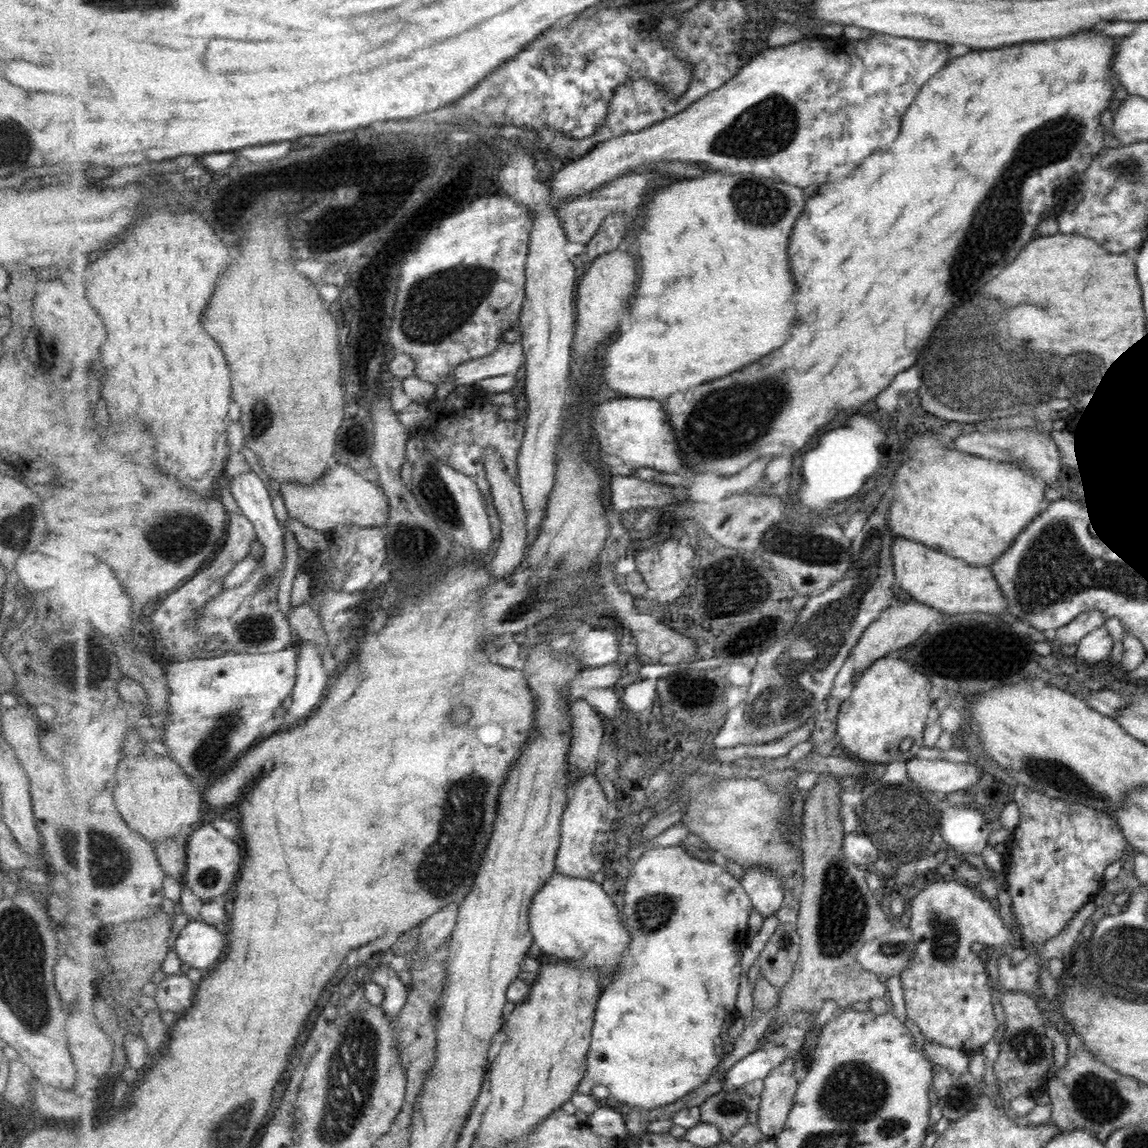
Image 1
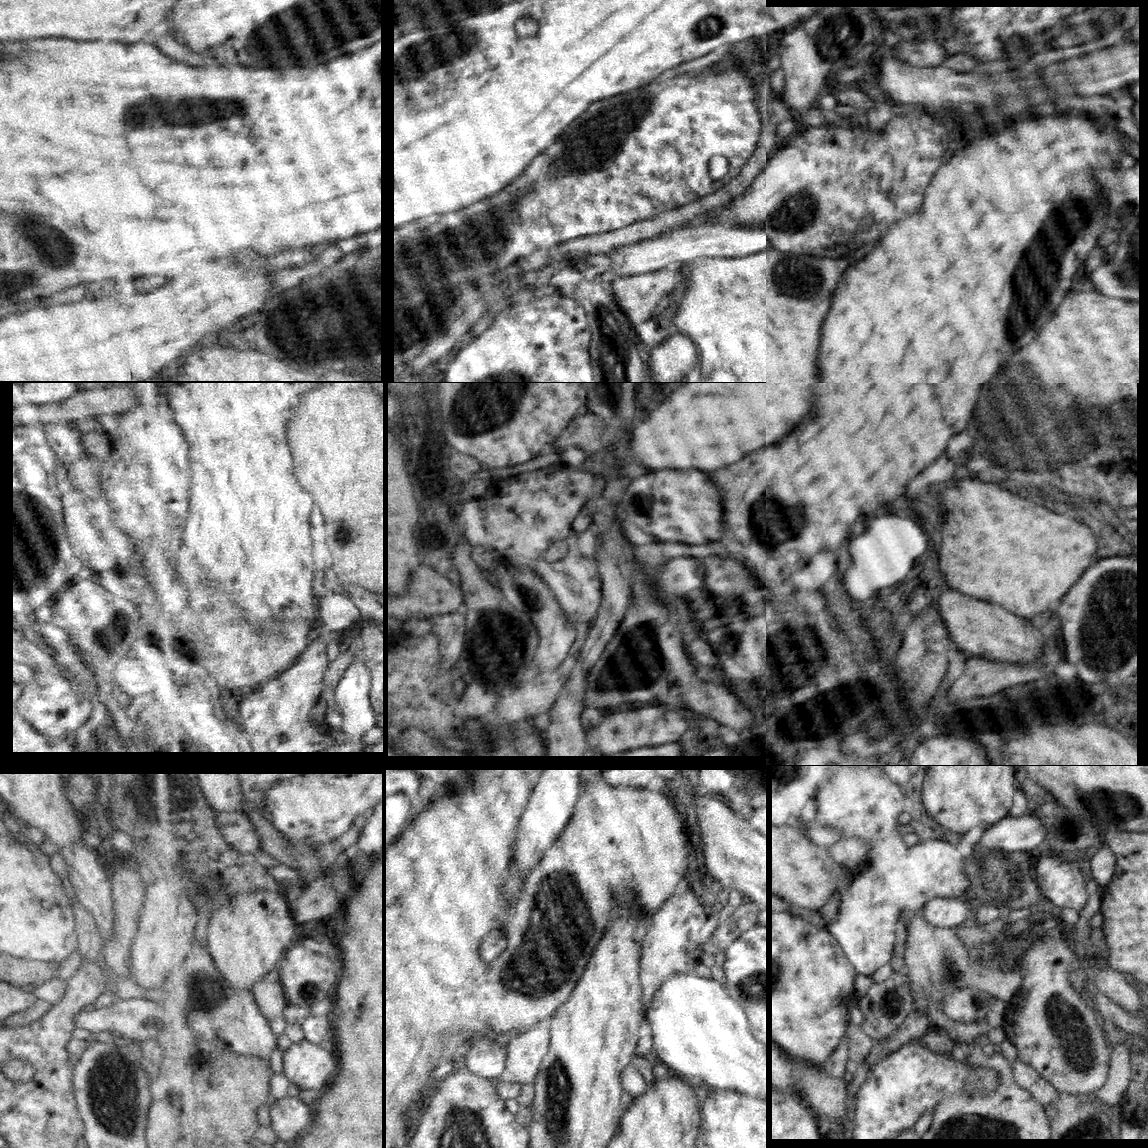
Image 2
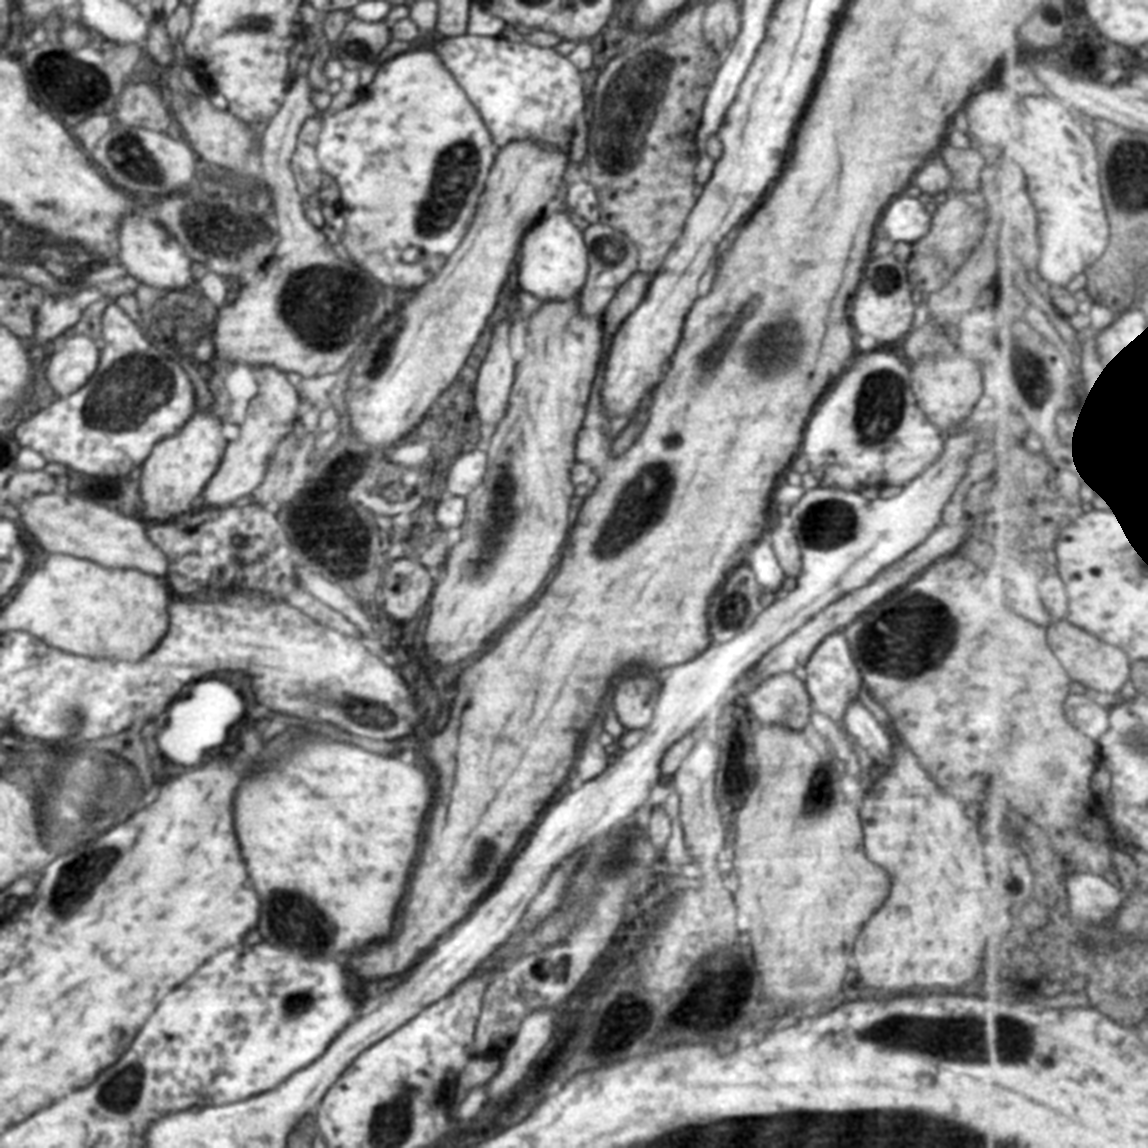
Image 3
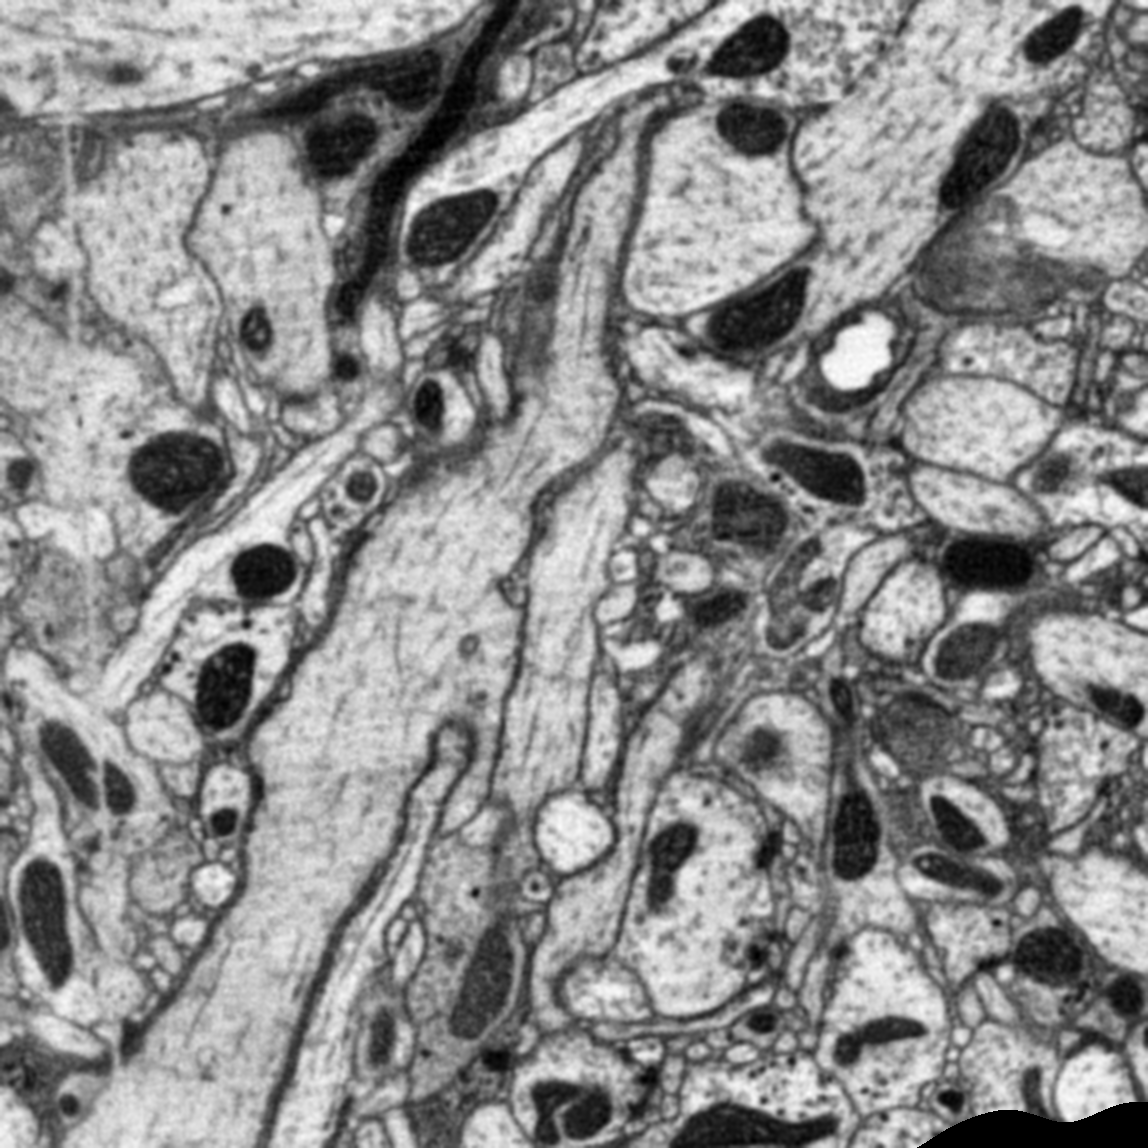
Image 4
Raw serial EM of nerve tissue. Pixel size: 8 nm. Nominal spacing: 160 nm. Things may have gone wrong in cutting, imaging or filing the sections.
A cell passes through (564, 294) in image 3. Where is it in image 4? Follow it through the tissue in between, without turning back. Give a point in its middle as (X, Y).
(573, 835)

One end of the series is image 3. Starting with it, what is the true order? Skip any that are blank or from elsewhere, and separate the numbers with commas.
3, 4, 1, 2

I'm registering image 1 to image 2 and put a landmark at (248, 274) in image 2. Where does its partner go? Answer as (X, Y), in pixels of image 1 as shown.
(202, 167)

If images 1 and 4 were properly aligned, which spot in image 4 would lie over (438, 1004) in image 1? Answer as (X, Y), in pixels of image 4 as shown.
(462, 937)

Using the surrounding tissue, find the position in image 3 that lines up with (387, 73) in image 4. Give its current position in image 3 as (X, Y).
(668, 1013)

